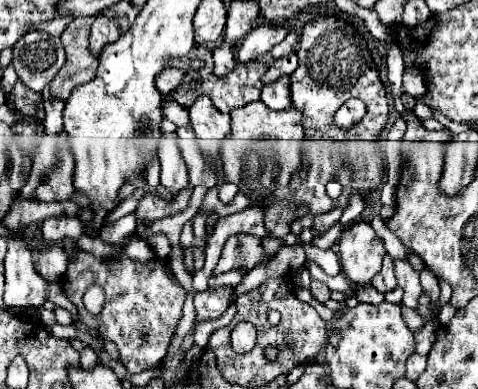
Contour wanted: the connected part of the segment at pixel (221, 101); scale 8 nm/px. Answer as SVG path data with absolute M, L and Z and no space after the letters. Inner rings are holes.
M194 47L188 57L170 63L170 67L180 67L180 69L186 73L184 81L182 81L182 83L178 85L178 89L176 89L174 99L176 99L180 105L186 105L186 107L188 107L188 103L192 103L198 95L208 95L208 97L212 99L214 107L216 107L218 111L222 111L222 113L230 113L230 111L236 109L236 107L244 107L244 105L248 105L248 103L252 103L252 101L258 101L258 99L260 99L260 91L262 91L260 79L264 77L266 65L260 63L260 61L252 61L252 63L246 63L246 65L236 63L236 67L234 67L232 73L228 73L228 75L224 75L224 77L214 77L214 75L212 75L212 65L214 65L214 63L208 61L210 51L212 51L212 49L208 49L208 47ZM194 57L204 61L204 67L198 69L198 71L190 67L190 59L194 59ZM192 73L194 73L194 75L200 75L200 77L196 77L196 79L202 79L202 83L200 83L200 87L196 87L194 91L188 91L188 83L192 83Z

